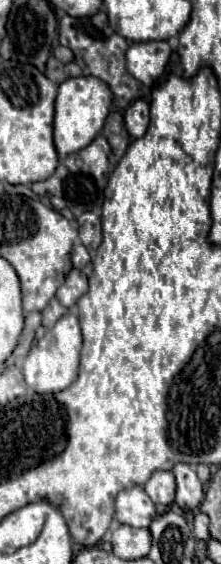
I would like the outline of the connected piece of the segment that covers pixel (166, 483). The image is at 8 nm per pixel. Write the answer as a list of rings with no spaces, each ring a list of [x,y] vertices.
[[[155,471],[143,487],[153,503],[171,505],[175,501],[175,477],[171,471]]]

